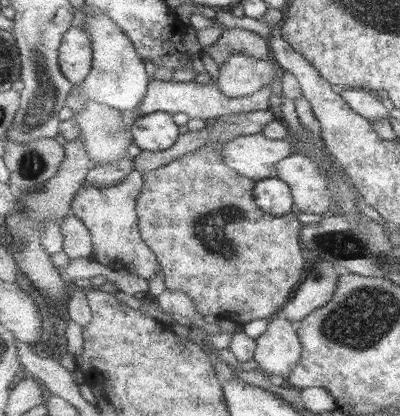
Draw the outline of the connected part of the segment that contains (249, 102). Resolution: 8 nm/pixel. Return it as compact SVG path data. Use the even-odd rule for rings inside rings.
M152 79L149 84L147 95L143 98L142 104L136 108L136 110L120 110L124 120L129 125L133 120L140 116L150 114L152 112L169 112L171 115L184 112L189 114L191 118L200 118L203 120L210 120L210 118L218 119L226 114L232 114L232 112L256 112L265 111L272 106L270 105L270 98L272 98L272 90L270 84L264 87L260 92L252 94L248 97L230 98L222 92L222 89L217 83L208 82L206 84L196 83L194 81L188 82L175 82L175 81L164 81Z

